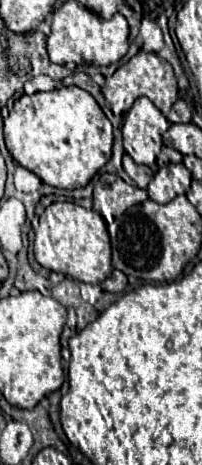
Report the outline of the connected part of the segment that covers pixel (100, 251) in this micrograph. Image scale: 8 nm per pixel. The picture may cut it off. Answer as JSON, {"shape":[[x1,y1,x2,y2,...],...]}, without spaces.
{"shape":[[53,202,45,208,35,230,35,258,43,268,87,284,101,284,111,272,111,242,103,218,75,202]]}

